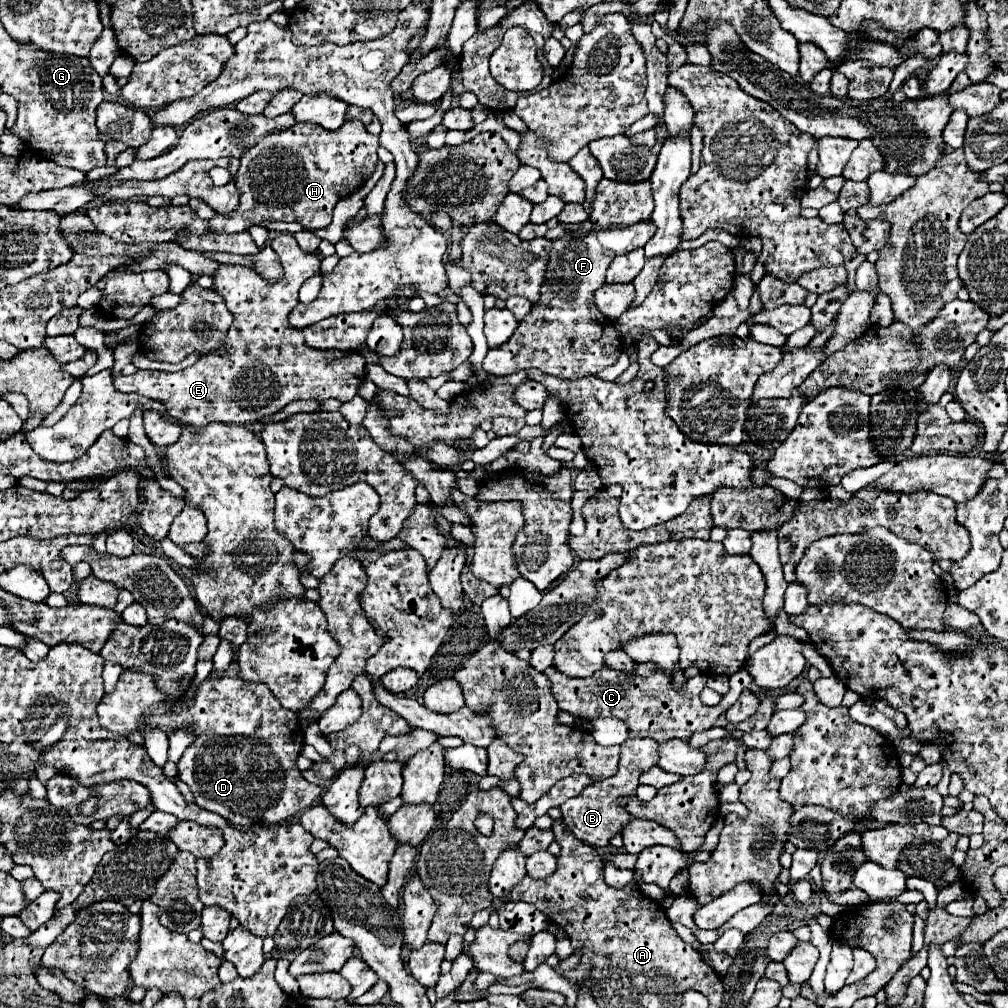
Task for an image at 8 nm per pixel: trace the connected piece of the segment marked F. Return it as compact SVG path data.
M647 220L625 228L593 230L583 238L575 232L567 232L553 240L539 302L531 306L531 312L519 322L509 342L487 352L483 370L493 376L509 376L521 370L539 368L545 374L577 380L615 364L623 352L623 336L619 330L609 330L613 328L613 322L597 312L593 294L603 286L611 260L617 254L643 248L653 232L655 228Z

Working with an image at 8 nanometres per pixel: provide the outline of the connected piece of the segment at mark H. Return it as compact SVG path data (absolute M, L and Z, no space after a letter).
M359 120L345 122L333 132L313 122L299 122L285 132L273 132L265 136L255 148L245 152L245 156L241 158L241 168L235 176L235 186L241 194L239 206L229 216L215 216L211 220L211 228L213 232L245 232L251 226L273 220L299 222L307 230L325 228L331 222L331 212L335 204L341 198L357 192L373 174L377 162L377 148L379 136L369 134Z

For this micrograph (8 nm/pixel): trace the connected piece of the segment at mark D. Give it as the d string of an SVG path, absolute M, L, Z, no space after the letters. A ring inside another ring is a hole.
M235 660L221 676L211 672L195 690L193 690L193 676L183 678L181 696L173 698L173 702L169 702L167 706L159 706L161 702L165 702L165 694L155 686L155 678L147 672L135 672L127 668L121 672L115 690L101 698L101 704L97 706L97 714L103 728L123 736L135 730L149 730L149 728L159 728L165 734L175 730L191 732L195 736L195 742L185 750L177 766L179 766L179 778L191 788L197 806L219 814L233 826L251 826L255 820L261 820L265 824L277 824L313 806L321 796L321 788L303 780L301 770L297 768L295 762L303 748L303 728L297 720L297 714L283 708L273 696L273 692L265 688L265 684L253 684L241 680L239 666ZM187 694L193 700L189 700L189 704L183 706L181 698L183 696L187 698Z

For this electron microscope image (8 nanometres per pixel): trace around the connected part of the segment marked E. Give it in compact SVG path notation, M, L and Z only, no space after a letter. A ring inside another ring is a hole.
M281 232L271 246L285 268L283 278L275 284L269 284L245 266L219 266L213 274L213 290L235 316L219 350L201 356L197 364L173 374L151 370L137 370L131 376L117 374L113 380L115 390L165 400L169 416L197 428L205 428L211 422L257 422L261 416L275 414L295 400L321 402L335 398L349 402L365 380L365 358L359 352L313 350L305 344L303 332L293 332L287 320L289 312L299 304L299 288L305 280L319 274L321 260L303 252L287 232Z

